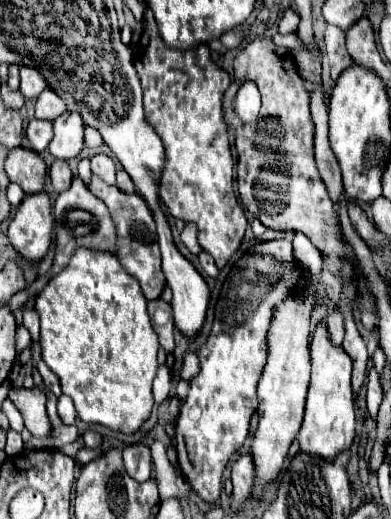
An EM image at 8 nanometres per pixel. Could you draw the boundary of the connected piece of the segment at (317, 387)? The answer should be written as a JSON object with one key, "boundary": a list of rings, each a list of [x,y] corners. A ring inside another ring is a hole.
{"boundary":[[[323,322],[315,328],[311,340],[311,384],[305,406],[305,420],[297,434],[301,452],[317,454],[317,458],[335,460],[337,454],[347,450],[355,438],[355,406],[351,392],[351,358],[343,348],[335,348],[327,338]]]}

